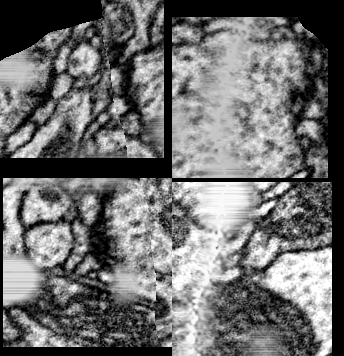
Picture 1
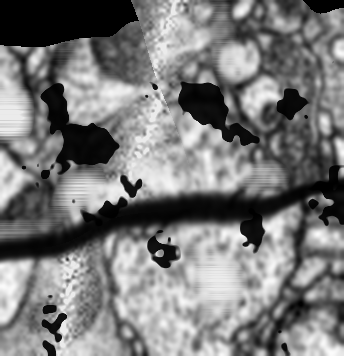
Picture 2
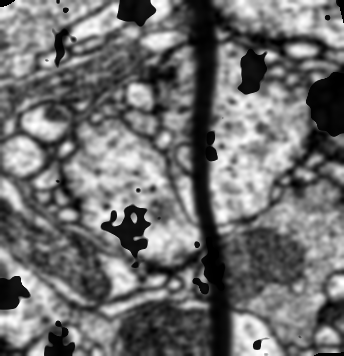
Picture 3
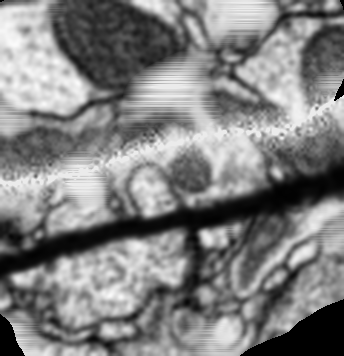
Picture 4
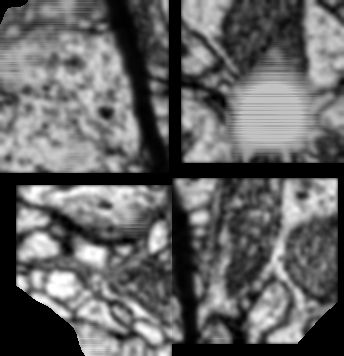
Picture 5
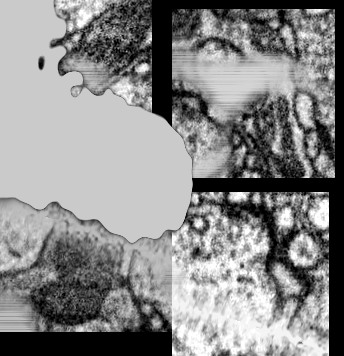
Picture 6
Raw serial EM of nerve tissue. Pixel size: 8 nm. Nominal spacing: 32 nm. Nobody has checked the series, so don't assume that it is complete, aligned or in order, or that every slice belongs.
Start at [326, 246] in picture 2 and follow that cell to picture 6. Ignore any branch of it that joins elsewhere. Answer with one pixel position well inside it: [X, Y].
[303, 251]

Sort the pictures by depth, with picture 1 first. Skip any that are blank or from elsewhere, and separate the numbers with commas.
1, 4, 6, 5, 3, 2

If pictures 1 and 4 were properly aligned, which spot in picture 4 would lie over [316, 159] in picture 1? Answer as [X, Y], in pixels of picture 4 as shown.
[32, 216]

